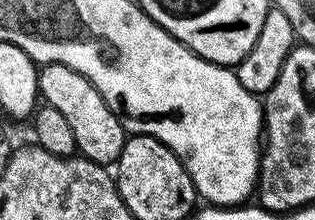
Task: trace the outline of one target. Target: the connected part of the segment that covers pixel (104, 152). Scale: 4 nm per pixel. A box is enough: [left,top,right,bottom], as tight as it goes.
[38,62,126,164]

